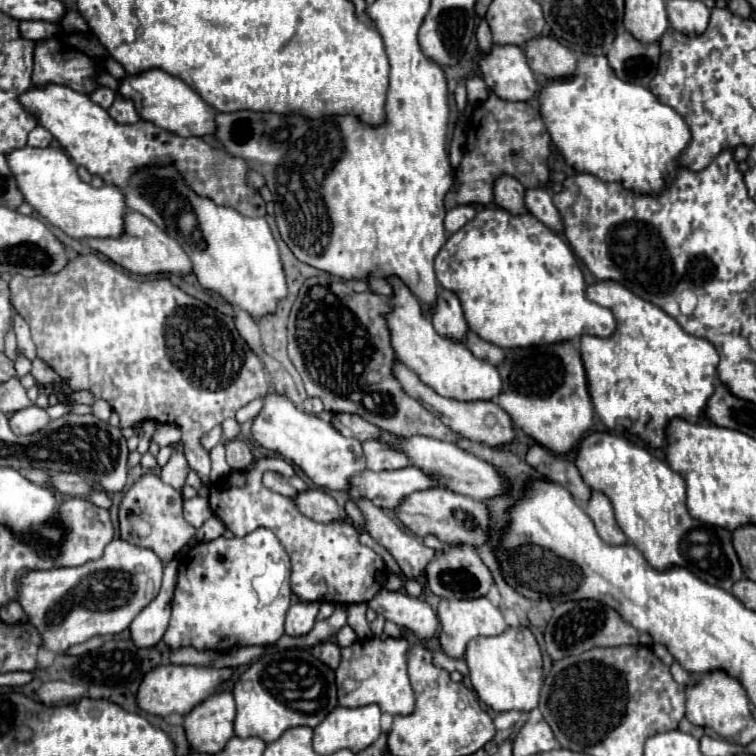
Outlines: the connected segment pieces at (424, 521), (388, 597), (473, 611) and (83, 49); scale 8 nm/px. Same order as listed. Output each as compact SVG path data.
M433 487L415 491L401 499L401 503L393 509L393 515L415 535L435 535L445 545L481 545L485 541L487 531L483 533L483 525L489 525L489 513L487 507L481 501L475 501L465 495L457 495L445 487Z
M381 589L367 605L387 621L409 629L417 639L433 639L439 631L439 621L433 607L419 597Z
M477 597L477 599L441 599L437 607L437 615L441 621L441 633L439 633L439 643L441 649L449 657L463 657L465 645L479 635L501 635L507 629L507 623L501 615L501 611L487 599L487 597Z
M63 35L57 39L39 41L35 47L35 69L33 69L33 83L47 85L47 83L61 83L79 93L91 93L99 85L93 81L93 75L103 65L105 49L101 43L87 35Z

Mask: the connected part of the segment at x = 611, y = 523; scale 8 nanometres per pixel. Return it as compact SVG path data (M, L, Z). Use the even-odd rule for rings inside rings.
M591 491L591 497L587 501L587 515L591 517L599 537L609 543L609 545L623 545L627 539L621 533L615 515L613 515L613 505L611 501L601 493L601 491Z

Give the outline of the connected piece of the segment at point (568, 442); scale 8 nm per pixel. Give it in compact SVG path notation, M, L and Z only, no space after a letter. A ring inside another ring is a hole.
M579 341L505 349L505 361L497 369L503 381L503 393L497 399L513 423L557 455L575 449L593 425L593 405L587 391Z

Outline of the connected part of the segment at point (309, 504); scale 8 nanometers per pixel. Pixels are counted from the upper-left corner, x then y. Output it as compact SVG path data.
M311 489L309 493L301 493L301 497L295 497L295 501L301 513L305 513L313 521L331 523L347 519L345 507L341 507L331 495L327 495L321 489Z

